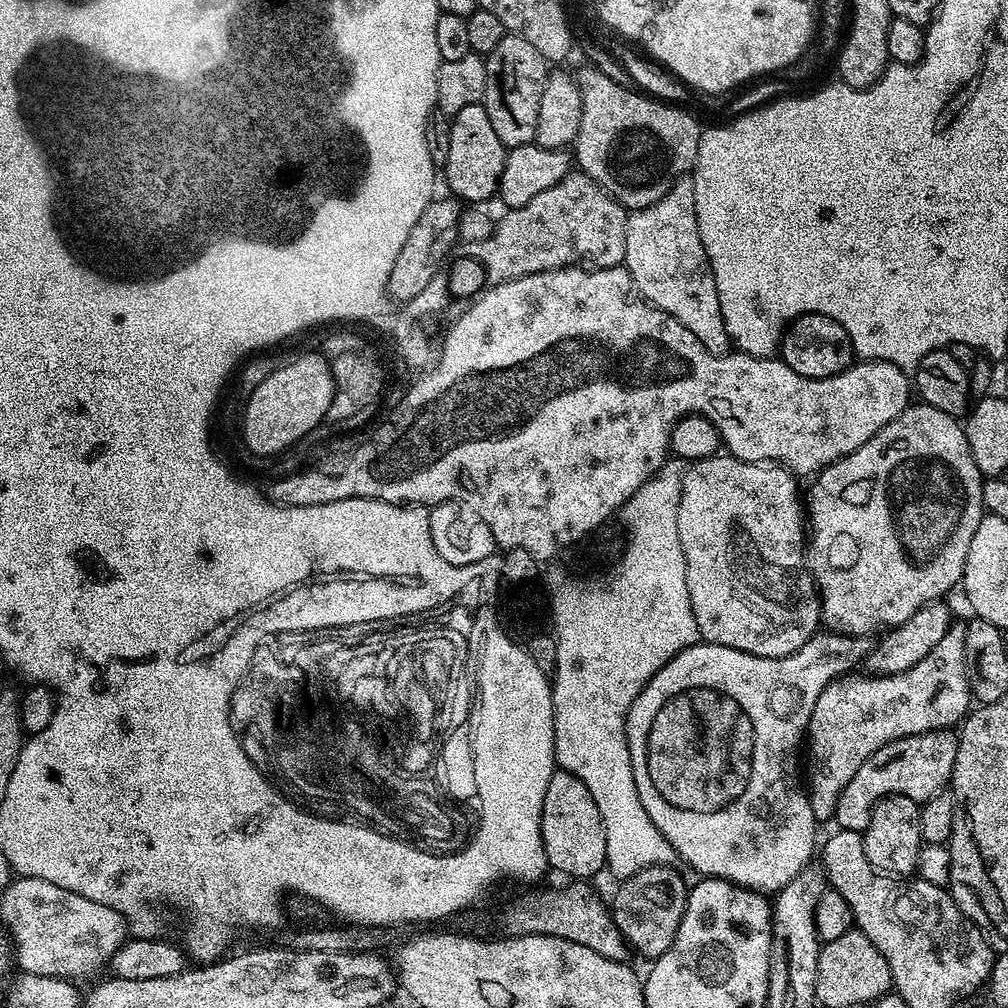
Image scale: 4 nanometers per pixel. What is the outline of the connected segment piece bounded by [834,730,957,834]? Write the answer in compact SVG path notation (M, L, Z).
M951 731L923 732L895 740L879 748L874 755L858 766L858 774L846 782L836 803L834 824L861 834L868 831L872 810L885 796L905 796L917 802L929 800L934 794L945 791L952 779L957 737Z

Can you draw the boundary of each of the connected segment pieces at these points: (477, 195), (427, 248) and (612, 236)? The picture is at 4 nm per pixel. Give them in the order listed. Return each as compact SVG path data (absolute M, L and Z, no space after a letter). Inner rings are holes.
M483 103L474 106L465 106L462 110L458 110L458 114L451 117L452 125L450 126L450 154L446 158L446 162L442 166L442 176L448 179L448 188L453 197L459 198L461 201L467 202L472 206L480 206L497 195L500 187L500 179L502 178L502 170L504 169L504 157L506 149L504 143L498 138L498 134L494 134L494 125L490 123L490 114L486 114Z
M433 198L428 203L426 210L422 210L422 218L414 222L414 230L410 230L406 246L398 250L398 258L394 258L394 270L390 270L388 279L388 294L393 301L412 300L415 296L416 299L423 297L424 293L433 287L432 279L435 278L436 271L440 267L443 269L446 261L453 255L452 247L457 247L460 239L458 220L462 204L459 199L447 199ZM444 259L446 259L445 264Z
M573 170L562 182L550 186L550 190L542 190L535 198L530 198L526 206L507 209L501 220L497 219L494 230L486 242L471 245L472 256L457 255L451 261L448 272L448 288L456 296L472 298L485 287L501 284L514 278L522 278L526 274L549 272L555 268L566 268L579 265L584 260L597 268L614 268L623 265L626 254L626 226L629 213L611 194L597 185L585 172Z

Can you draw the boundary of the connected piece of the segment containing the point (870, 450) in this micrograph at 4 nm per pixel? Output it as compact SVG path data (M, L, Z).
M923 402L913 403L902 415L894 418L894 422L878 430L878 434L874 434L870 442L858 446L858 450L822 469L812 482L812 489L806 492L806 524L810 529L810 539L806 544L806 563L812 579L816 581L816 591L820 594L820 615L831 631L842 632L846 636L871 637L872 632L894 629L905 624L914 613L922 610L922 606L947 597L947 592L961 583L974 532L986 513L982 502L985 477L980 475L978 466L974 466L963 423L957 417Z

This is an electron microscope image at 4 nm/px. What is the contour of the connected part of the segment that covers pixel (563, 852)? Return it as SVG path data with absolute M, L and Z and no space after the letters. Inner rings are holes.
M557 770L550 778L550 786L546 786L546 798L542 802L542 846L546 850L548 868L551 871L561 872L568 878L589 878L605 871L607 865L606 833L603 830L602 818L599 817L598 806L594 797L586 788L586 783L574 773Z

